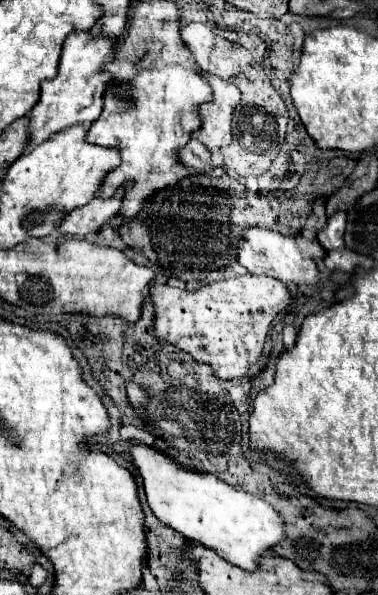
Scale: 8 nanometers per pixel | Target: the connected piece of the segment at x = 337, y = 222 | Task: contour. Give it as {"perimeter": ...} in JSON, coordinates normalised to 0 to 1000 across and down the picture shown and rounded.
{"perimeter":[[[889,355],[889,361],[868,365],[857,385],[847,385],[847,392],[841,392],[841,405],[862,422],[910,415],[910,378],[915,378],[910,355]]]}

